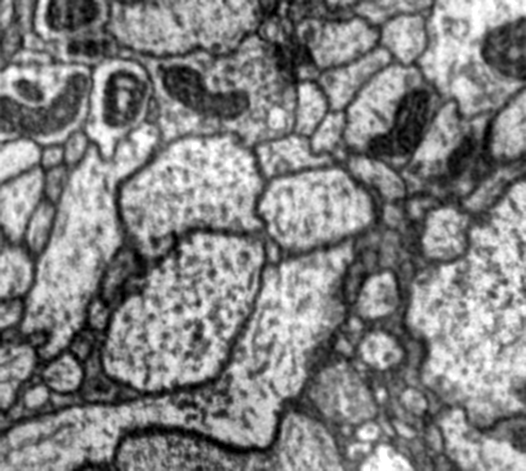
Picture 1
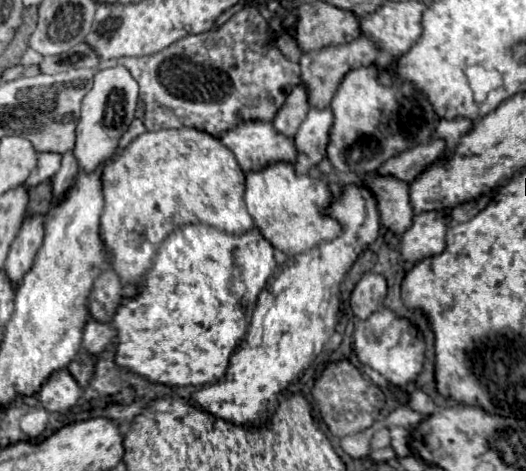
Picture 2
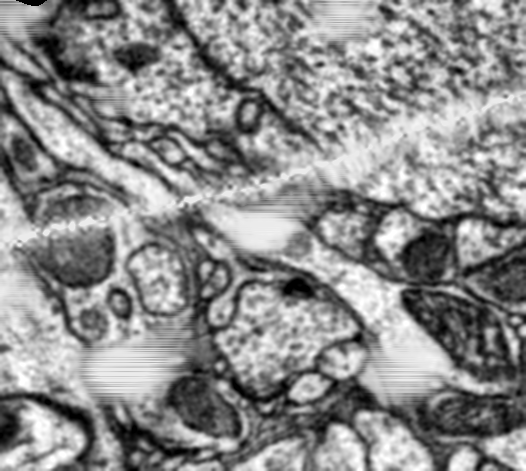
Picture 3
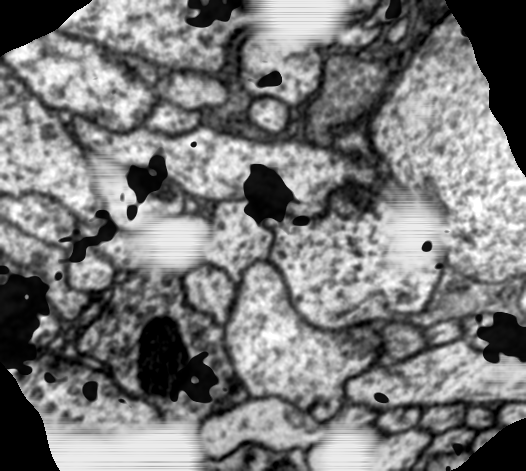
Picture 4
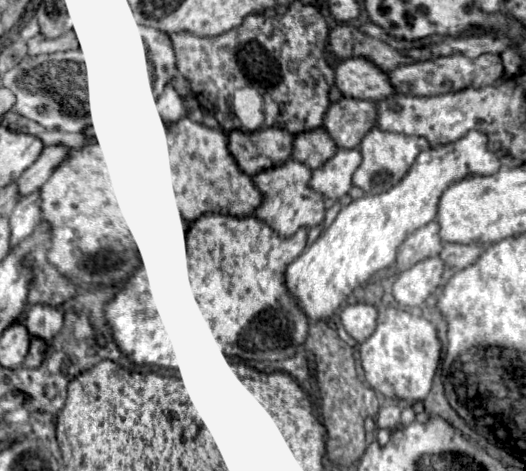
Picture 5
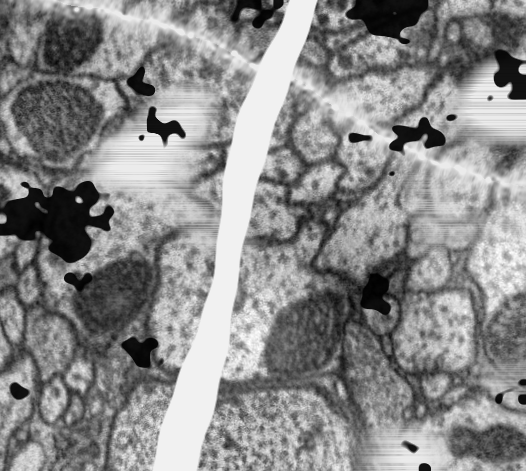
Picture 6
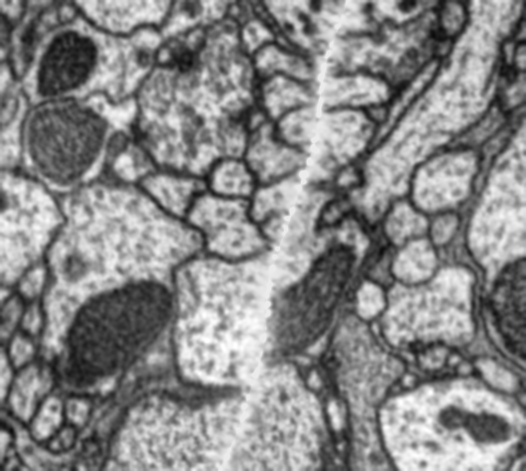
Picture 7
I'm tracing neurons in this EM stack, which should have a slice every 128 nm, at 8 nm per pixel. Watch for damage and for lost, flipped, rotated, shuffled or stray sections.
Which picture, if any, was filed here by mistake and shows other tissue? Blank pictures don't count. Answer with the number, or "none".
3

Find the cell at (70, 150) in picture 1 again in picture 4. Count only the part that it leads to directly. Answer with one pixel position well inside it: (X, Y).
(350, 417)

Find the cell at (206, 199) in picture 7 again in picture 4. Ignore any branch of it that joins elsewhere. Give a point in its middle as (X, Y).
(239, 240)

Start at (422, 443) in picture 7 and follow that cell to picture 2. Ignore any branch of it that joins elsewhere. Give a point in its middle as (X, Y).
(491, 459)

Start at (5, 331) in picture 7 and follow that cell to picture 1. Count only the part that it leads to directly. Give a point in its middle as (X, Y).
(56, 180)

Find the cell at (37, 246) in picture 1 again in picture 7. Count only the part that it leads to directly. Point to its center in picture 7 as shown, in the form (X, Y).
(21, 350)

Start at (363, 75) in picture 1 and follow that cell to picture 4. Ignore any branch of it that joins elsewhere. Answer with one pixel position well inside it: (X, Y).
(131, 252)

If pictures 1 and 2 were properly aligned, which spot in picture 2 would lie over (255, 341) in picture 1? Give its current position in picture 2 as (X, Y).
(263, 339)

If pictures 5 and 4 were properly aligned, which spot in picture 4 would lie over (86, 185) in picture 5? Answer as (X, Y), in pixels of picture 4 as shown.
(324, 392)

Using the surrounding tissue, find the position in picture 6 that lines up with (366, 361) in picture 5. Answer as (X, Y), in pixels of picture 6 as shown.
(395, 351)

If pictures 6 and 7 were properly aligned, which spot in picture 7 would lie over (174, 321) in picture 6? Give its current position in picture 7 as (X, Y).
(185, 342)

